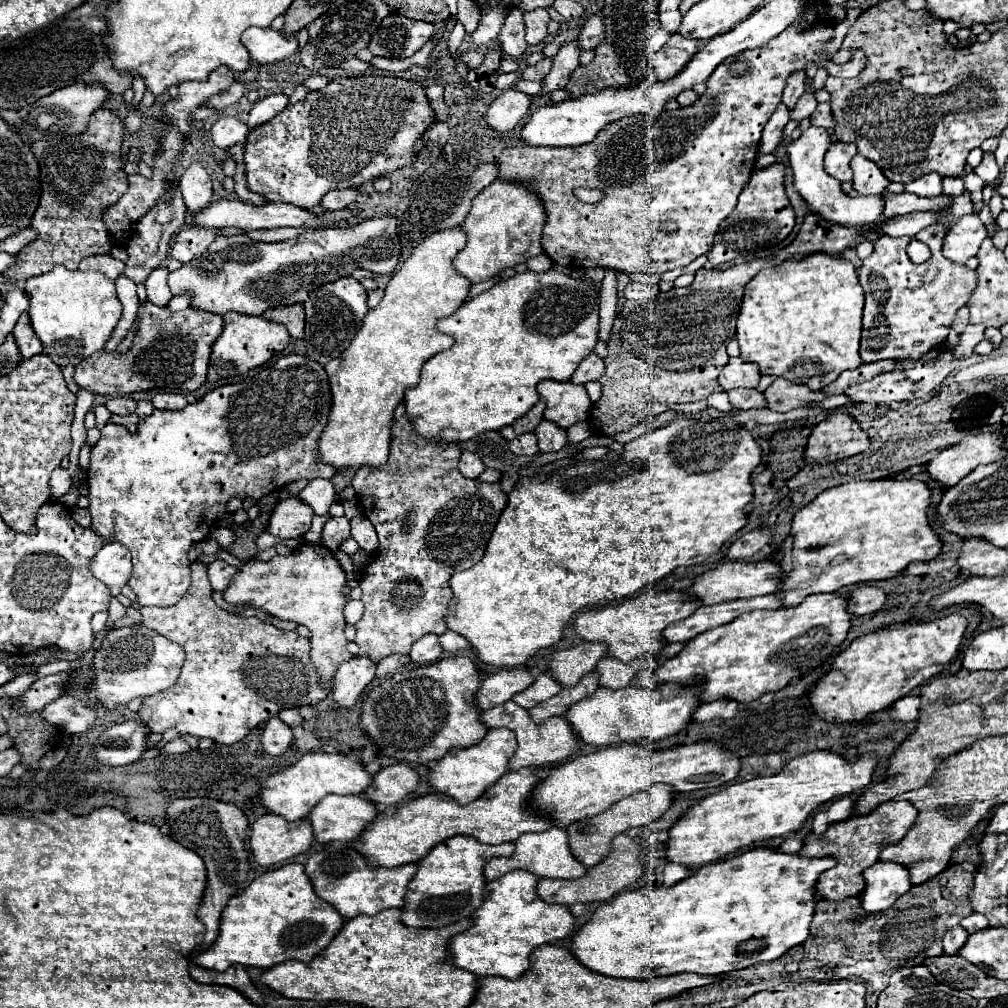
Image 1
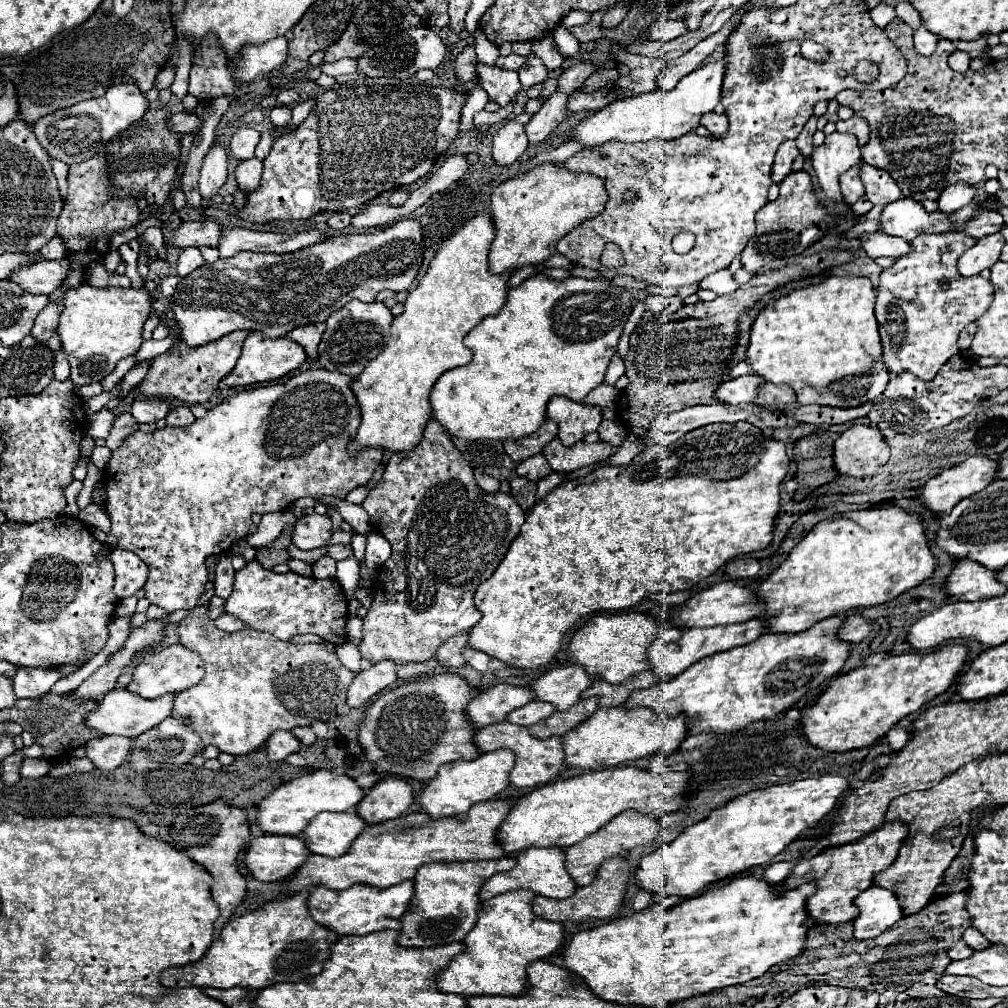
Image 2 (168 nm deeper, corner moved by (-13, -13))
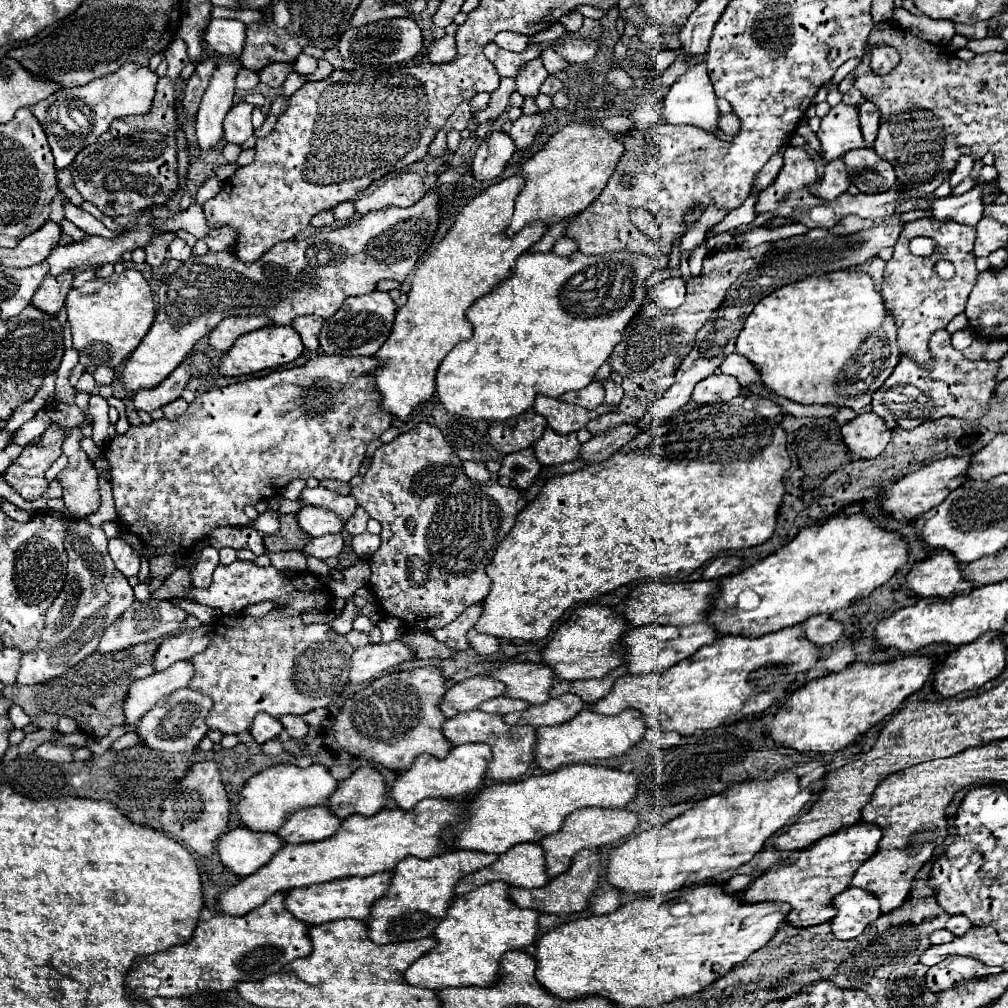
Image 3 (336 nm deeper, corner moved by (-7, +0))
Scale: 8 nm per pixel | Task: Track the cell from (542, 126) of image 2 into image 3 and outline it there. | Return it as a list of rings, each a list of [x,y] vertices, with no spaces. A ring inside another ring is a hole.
[[[538,112],[538,114],[530,114],[530,116],[520,116],[512,128],[510,128],[510,138],[514,140],[516,148],[526,148],[532,144],[536,132],[542,128],[542,120],[544,120],[544,112]]]

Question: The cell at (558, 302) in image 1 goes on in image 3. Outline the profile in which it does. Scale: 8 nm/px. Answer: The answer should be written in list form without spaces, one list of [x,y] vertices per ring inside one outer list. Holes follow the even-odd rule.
[[[554,252],[522,254],[516,260],[514,276],[468,308],[466,318],[474,326],[474,336],[456,344],[438,366],[438,402],[450,414],[496,422],[530,410],[536,394],[560,398],[564,392],[584,388],[622,340],[624,328],[646,296],[644,280],[652,272],[654,264],[648,256],[634,256],[628,252],[600,256],[584,256],[580,252],[574,252],[572,256],[556,256]]]

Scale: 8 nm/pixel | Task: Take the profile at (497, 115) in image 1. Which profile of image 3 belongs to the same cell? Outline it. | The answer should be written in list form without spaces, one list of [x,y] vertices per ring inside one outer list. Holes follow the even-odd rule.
[[[502,130],[490,132],[482,140],[482,144],[472,160],[472,174],[478,180],[492,180],[492,178],[500,176],[514,152],[516,152],[516,144],[514,144],[514,140],[510,140],[510,136],[506,132],[502,132]]]

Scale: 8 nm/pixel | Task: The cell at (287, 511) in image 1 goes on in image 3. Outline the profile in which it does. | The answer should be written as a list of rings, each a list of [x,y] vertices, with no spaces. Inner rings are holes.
[[[304,506],[298,514],[298,524],[308,536],[326,536],[342,530],[344,522],[330,510],[318,506]]]

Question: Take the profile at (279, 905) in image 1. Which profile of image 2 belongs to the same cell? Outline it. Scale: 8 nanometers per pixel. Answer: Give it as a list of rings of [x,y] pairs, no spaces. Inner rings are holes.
[[[300,891],[290,897],[278,897],[266,903],[262,909],[230,919],[226,929],[220,931],[220,939],[212,941],[206,955],[190,965],[168,967],[160,973],[160,985],[166,989],[178,987],[216,987],[216,989],[264,989],[274,983],[296,983],[308,975],[322,971],[322,963],[330,955],[330,945],[338,935],[316,921],[312,921],[306,909],[308,891]]]

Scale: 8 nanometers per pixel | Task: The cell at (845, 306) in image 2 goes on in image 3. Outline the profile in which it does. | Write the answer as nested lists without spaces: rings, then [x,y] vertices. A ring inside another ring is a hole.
[[[840,270],[820,278],[804,278],[762,298],[744,322],[736,340],[736,352],[760,368],[764,386],[778,396],[800,404],[848,406],[856,412],[870,404],[872,394],[884,384],[900,358],[894,320],[882,306],[882,298],[878,290],[874,290],[872,278],[858,270]]]

